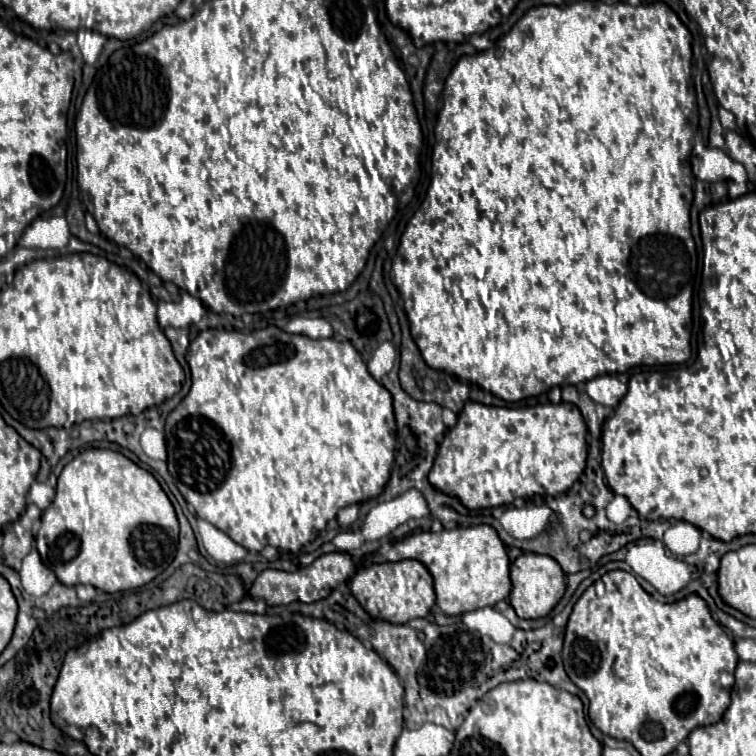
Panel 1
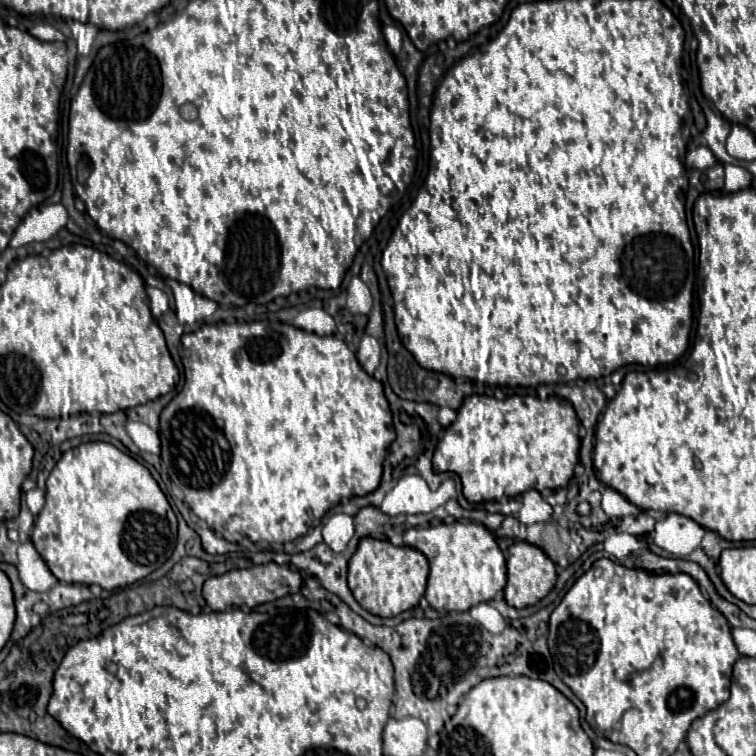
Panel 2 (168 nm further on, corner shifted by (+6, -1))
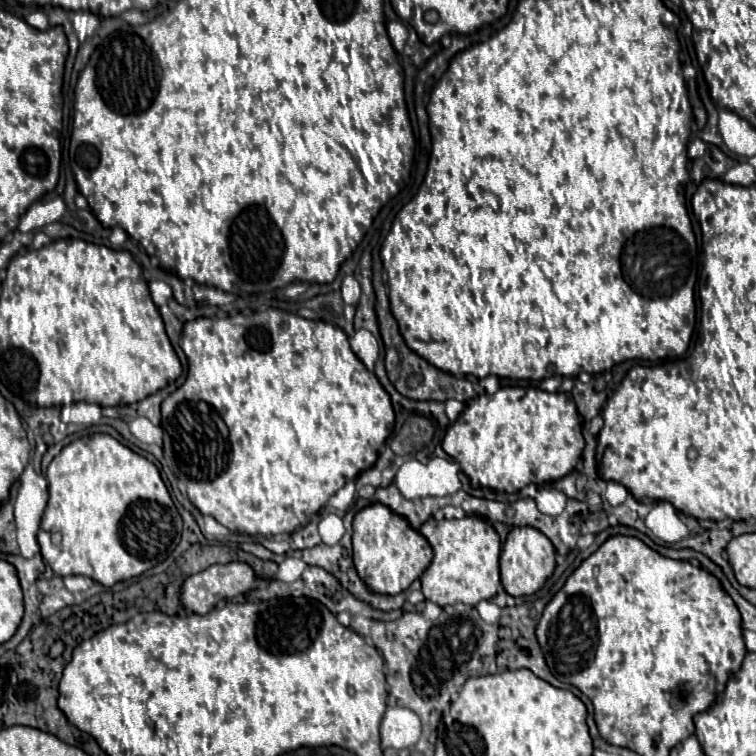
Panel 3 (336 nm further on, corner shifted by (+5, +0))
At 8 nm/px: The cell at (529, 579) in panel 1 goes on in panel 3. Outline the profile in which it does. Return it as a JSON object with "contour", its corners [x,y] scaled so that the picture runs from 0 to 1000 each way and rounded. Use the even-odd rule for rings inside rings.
{"contour":[[[683,696],[672,704],[661,733],[661,765],[672,786],[677,788],[706,786],[733,757],[733,749],[735,749],[735,728],[714,701],[704,696]]]}

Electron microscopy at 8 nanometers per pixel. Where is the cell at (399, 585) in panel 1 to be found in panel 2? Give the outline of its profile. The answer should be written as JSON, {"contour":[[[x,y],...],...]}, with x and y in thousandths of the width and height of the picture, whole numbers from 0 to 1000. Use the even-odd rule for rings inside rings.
{"contour":[[[480,713],[470,729],[470,734],[462,742],[462,779],[472,798],[483,803],[488,811],[501,816],[522,816],[533,808],[541,808],[554,800],[554,792],[562,787],[567,763],[567,745],[560,731],[544,724],[522,724],[515,716],[496,716],[496,713]]]}

